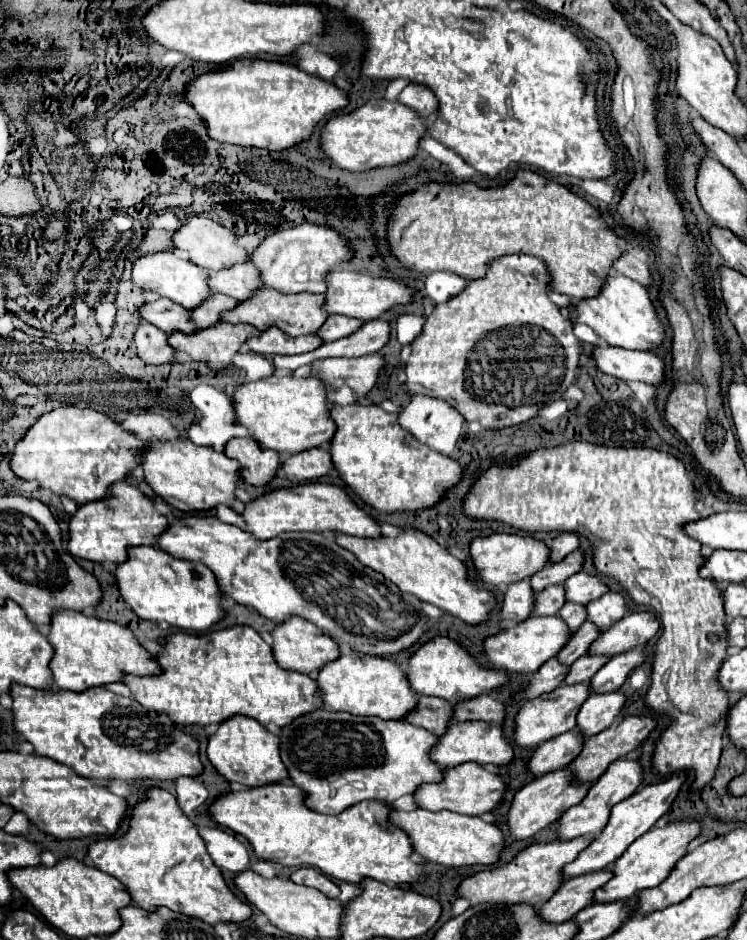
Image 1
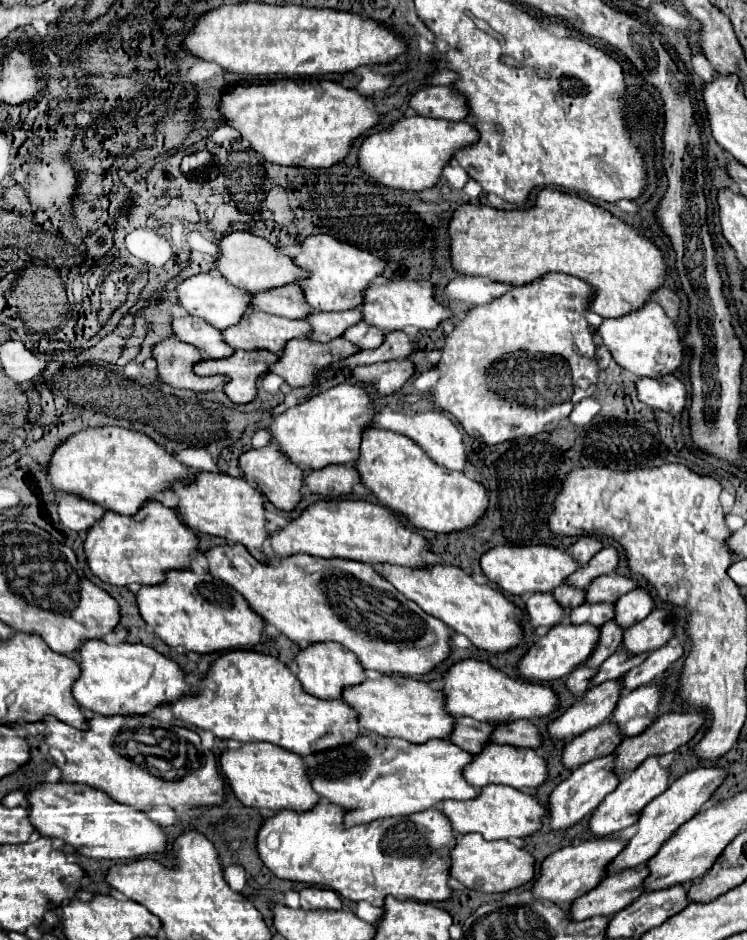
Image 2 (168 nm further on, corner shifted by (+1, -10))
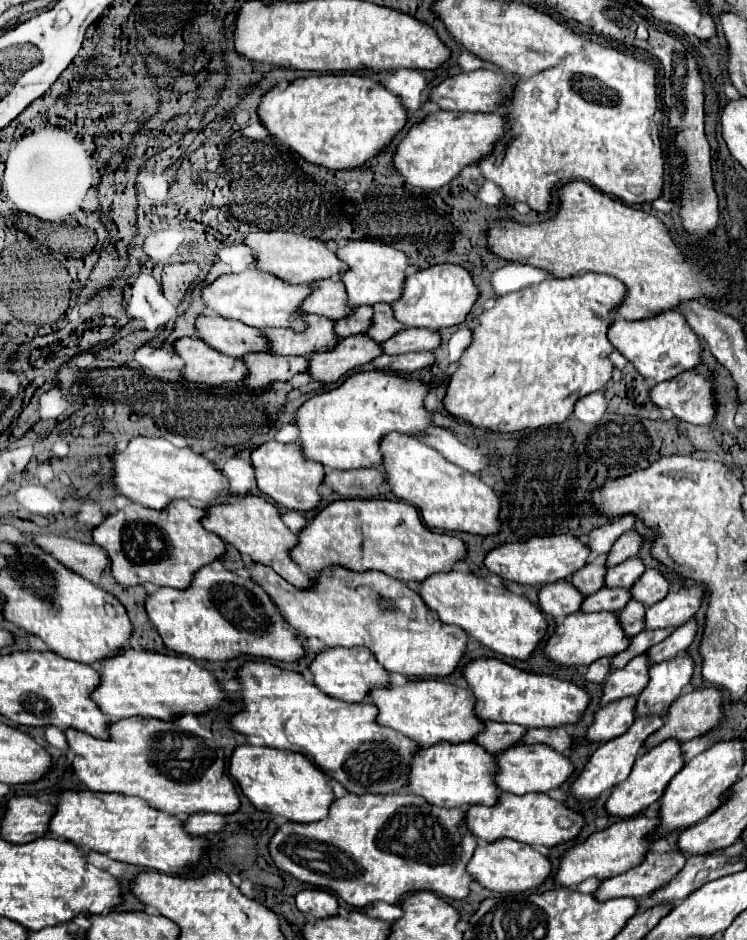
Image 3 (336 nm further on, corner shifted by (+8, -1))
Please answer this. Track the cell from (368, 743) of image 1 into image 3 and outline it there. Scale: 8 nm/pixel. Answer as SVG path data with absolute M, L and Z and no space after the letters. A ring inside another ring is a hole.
M435 743L433 747L419 747L407 767L407 793L423 797L435 807L469 807L495 805L499 789L493 781L493 755L475 743Z

